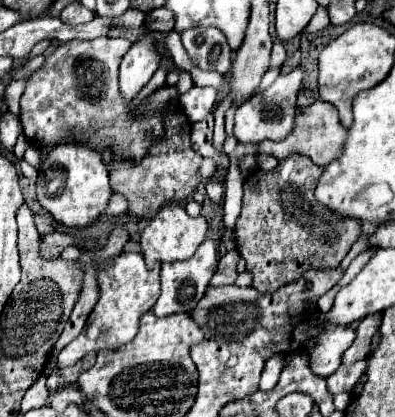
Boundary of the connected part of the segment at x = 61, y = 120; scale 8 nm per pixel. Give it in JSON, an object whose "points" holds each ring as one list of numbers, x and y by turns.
{"points":[[99,37,93,41,73,39,59,45,45,59,43,67,29,77,21,97,19,119,29,143,53,147,61,143,61,139,75,139,95,151,107,151,109,155,121,151,125,159,137,163,137,159,141,159,141,155,165,133,161,113,169,103,179,99,179,91,177,87,163,85,151,93,145,107,129,109,117,83,119,63,129,47,131,41,123,37]]}

